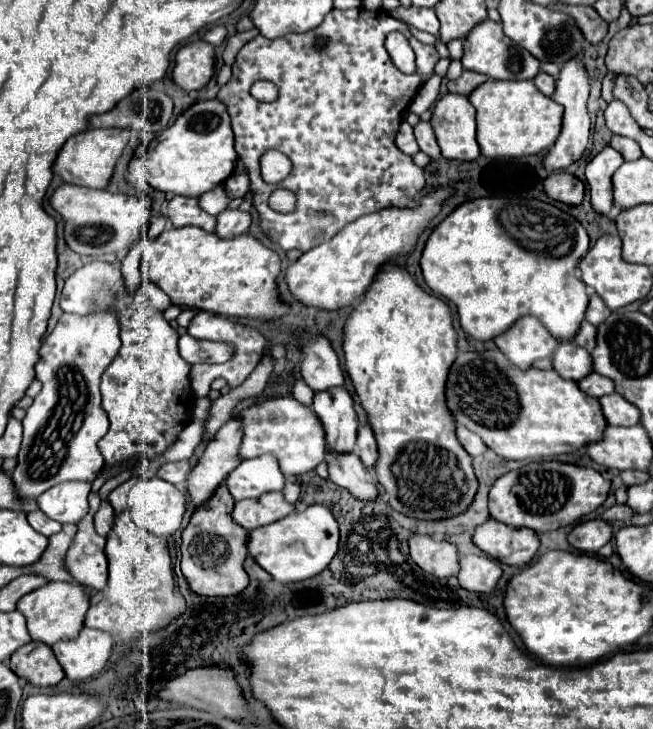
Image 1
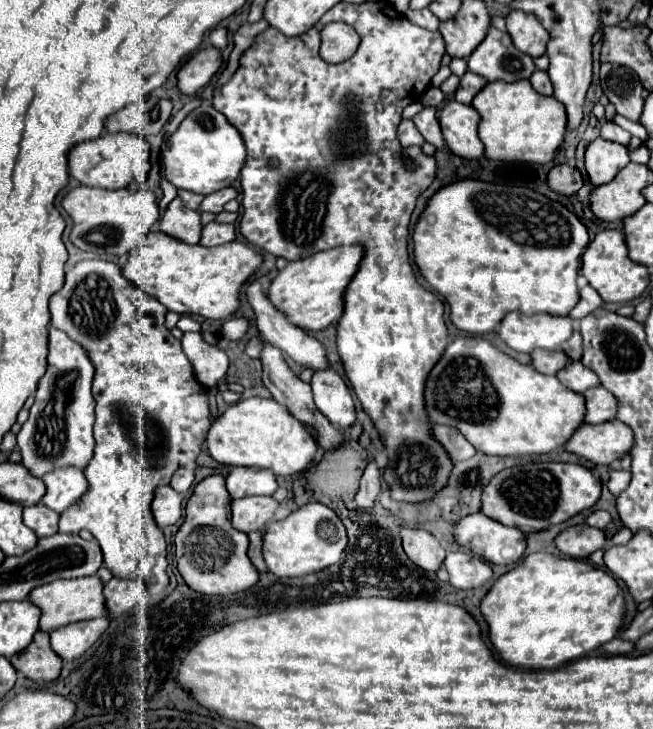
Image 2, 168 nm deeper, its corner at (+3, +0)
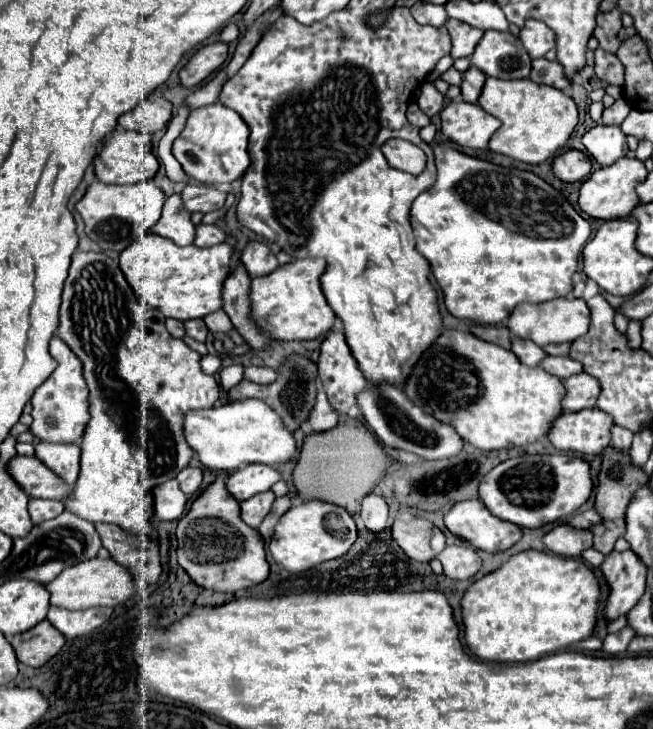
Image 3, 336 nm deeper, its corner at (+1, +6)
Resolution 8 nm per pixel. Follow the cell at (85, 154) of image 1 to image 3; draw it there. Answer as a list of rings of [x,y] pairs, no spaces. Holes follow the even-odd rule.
[[[116,129],[110,137],[104,139],[100,151],[94,157],[94,175],[102,183],[112,185],[128,185],[128,183],[142,183],[154,177],[158,171],[158,159],[151,149],[151,135],[126,129]]]

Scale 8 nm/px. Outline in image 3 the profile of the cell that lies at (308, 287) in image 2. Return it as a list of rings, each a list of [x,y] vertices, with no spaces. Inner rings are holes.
[[[298,259],[278,267],[274,273],[252,281],[252,311],[266,335],[278,341],[306,341],[328,333],[334,325],[334,311],[326,303],[320,277],[326,269],[324,259]]]

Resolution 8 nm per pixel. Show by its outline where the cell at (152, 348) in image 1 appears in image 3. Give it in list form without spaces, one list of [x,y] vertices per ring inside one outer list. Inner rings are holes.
[[[76,251],[72,255],[70,273],[64,283],[58,335],[84,365],[92,415],[86,425],[86,439],[82,439],[80,477],[64,505],[70,513],[88,519],[90,523],[118,525],[126,533],[158,541],[158,533],[150,521],[154,515],[152,489],[158,483],[174,479],[184,467],[188,467],[194,451],[184,439],[184,415],[196,409],[210,409],[220,393],[218,383],[214,377],[202,373],[200,353],[168,333],[164,315],[158,309],[146,307],[138,301],[134,291],[130,299],[130,285],[124,279],[122,269],[104,253]]]

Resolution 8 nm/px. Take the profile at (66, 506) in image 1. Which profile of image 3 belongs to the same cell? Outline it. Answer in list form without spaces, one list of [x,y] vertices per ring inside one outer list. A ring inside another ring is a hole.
[[[38,441],[36,457],[58,477],[64,479],[66,485],[74,485],[80,471],[80,447],[78,445],[54,445],[46,441]]]

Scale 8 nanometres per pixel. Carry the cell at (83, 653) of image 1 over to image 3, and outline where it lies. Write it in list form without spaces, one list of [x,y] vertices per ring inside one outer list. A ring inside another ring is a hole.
[[[50,607],[48,611],[48,621],[66,637],[66,639],[76,639],[82,637],[96,627],[100,627],[108,617],[112,615],[110,607],[90,607],[82,611],[70,611],[62,607]]]

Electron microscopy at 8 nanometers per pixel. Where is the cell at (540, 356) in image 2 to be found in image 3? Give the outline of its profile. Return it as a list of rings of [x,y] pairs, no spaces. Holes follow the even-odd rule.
[[[512,337],[512,353],[520,359],[520,363],[528,367],[538,367],[542,359],[546,357],[546,351],[532,341],[518,341],[518,337]]]

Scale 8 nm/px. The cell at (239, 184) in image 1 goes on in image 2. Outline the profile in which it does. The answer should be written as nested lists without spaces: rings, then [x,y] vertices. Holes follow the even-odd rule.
[[[226,187],[226,189],[220,189],[208,197],[204,197],[204,201],[200,203],[200,211],[210,211],[210,213],[222,213],[224,211],[224,205],[230,201],[230,199],[236,199],[236,191],[232,187]]]

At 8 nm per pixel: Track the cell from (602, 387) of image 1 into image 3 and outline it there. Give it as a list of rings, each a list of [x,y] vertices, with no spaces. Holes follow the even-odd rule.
[[[548,355],[542,361],[542,369],[556,375],[558,379],[568,379],[572,375],[582,373],[582,365],[578,365],[578,361],[572,361],[570,357],[552,357],[552,355]]]

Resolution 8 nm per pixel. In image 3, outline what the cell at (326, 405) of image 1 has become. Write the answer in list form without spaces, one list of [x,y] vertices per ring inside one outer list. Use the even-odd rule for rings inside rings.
[[[330,331],[320,347],[318,377],[324,383],[330,405],[338,413],[348,413],[356,405],[358,393],[368,385],[342,333]]]

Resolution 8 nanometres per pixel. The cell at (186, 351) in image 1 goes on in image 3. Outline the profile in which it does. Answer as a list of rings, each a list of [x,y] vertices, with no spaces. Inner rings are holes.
[[[206,353],[202,357],[202,371],[206,375],[214,375],[216,371],[222,369],[222,357],[220,355],[212,355],[212,353]]]

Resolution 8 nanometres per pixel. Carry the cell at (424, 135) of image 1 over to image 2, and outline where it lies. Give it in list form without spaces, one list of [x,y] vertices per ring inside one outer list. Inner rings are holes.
[[[424,107],[414,117],[414,123],[416,123],[418,131],[424,135],[424,139],[428,143],[432,143],[436,149],[440,149],[444,145],[442,133],[440,133],[440,125],[438,125],[438,117],[436,117],[436,107]]]

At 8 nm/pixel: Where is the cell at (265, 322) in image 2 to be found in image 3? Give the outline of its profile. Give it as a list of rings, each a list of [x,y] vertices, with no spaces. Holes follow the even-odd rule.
[[[248,243],[246,251],[242,253],[242,263],[244,263],[250,279],[264,277],[280,265],[278,259],[268,251],[268,247],[264,243]]]

